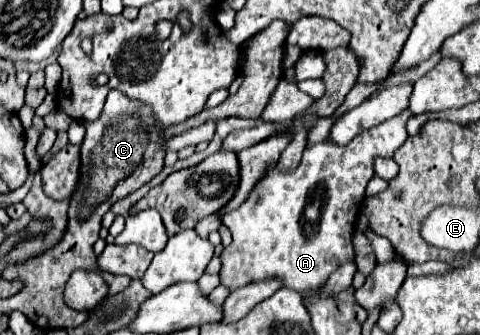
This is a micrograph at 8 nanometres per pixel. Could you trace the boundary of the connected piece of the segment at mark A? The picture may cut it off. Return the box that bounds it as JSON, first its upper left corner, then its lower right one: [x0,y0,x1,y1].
[219,113,409,293]

